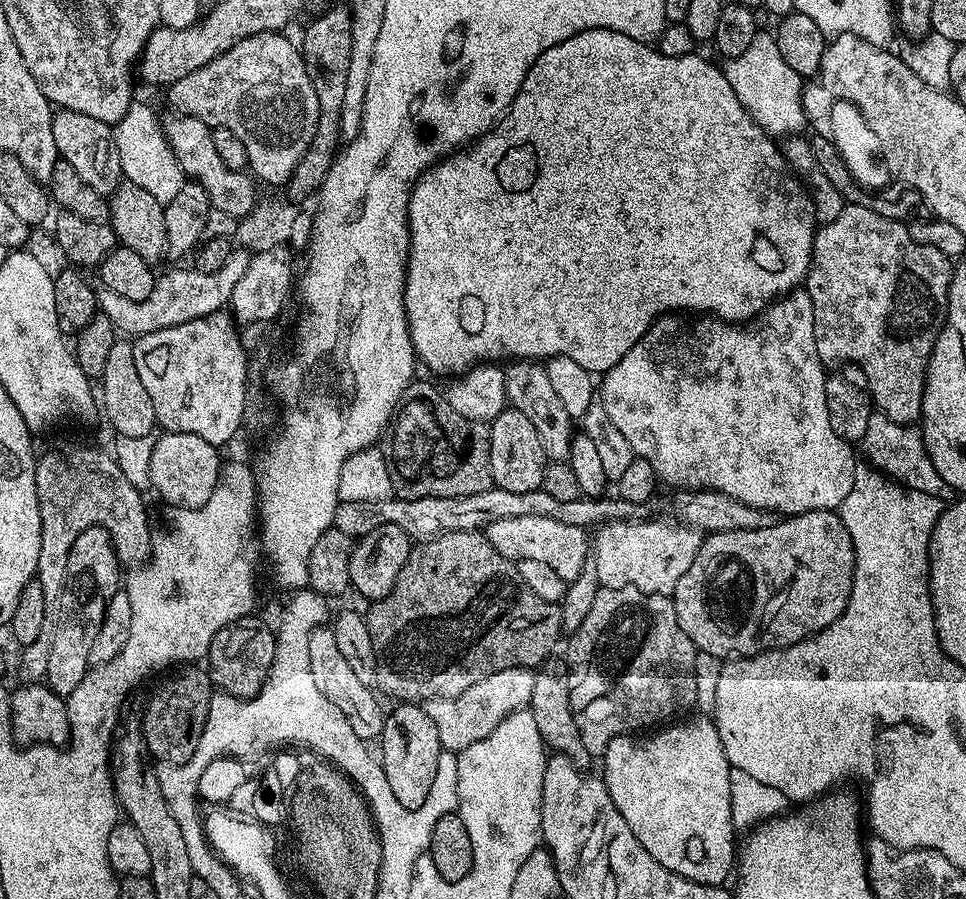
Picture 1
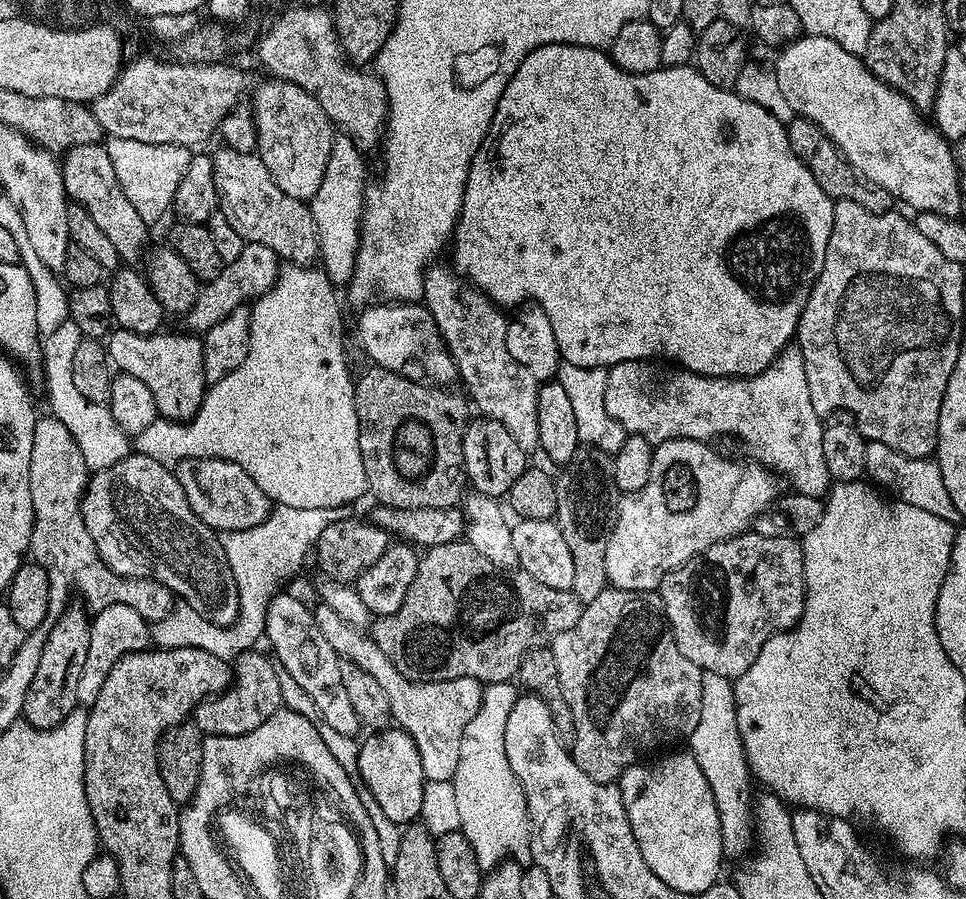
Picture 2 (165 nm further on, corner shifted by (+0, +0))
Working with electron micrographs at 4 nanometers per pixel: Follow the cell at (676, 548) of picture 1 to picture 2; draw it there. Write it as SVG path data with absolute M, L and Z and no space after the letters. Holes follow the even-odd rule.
M663 440L653 447L650 482L642 490L621 495L614 530L610 542L606 542L606 574L611 587L635 592L657 591L666 573L703 552L709 544L749 531L756 516L776 499L777 473L751 458L735 460L723 456L712 446L707 440Z

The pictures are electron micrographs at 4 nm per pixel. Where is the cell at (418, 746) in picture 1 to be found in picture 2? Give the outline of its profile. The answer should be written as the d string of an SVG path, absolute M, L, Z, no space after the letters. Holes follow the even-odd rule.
M388 726L383 730L373 731L364 740L360 753L356 756L356 768L364 779L364 784L369 788L376 799L375 805L384 810L384 814L399 826L408 826L421 815L423 792L425 786L424 770L422 768L422 754L418 752L418 746L414 738L399 726Z

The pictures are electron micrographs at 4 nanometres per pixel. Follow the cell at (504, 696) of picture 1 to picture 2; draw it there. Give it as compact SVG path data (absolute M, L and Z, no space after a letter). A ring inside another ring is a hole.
M323 602L315 605L314 613L319 629L337 654L345 660L353 660L368 674L374 674L378 686L386 690L386 698L390 698L392 720L411 734L418 752L422 754L425 781L451 781L452 775L458 770L462 734L484 697L481 681L465 676L449 680L411 680L402 674L402 670L398 670L398 666L394 666L394 662L390 662L390 658L386 658L386 654L382 654L376 641L363 627L352 625Z

